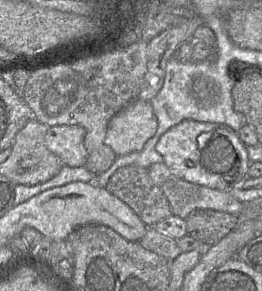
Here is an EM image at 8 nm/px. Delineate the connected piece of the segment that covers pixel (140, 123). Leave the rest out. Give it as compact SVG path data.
M135 99L110 120L104 142L117 156L139 151L158 127L150 101Z

